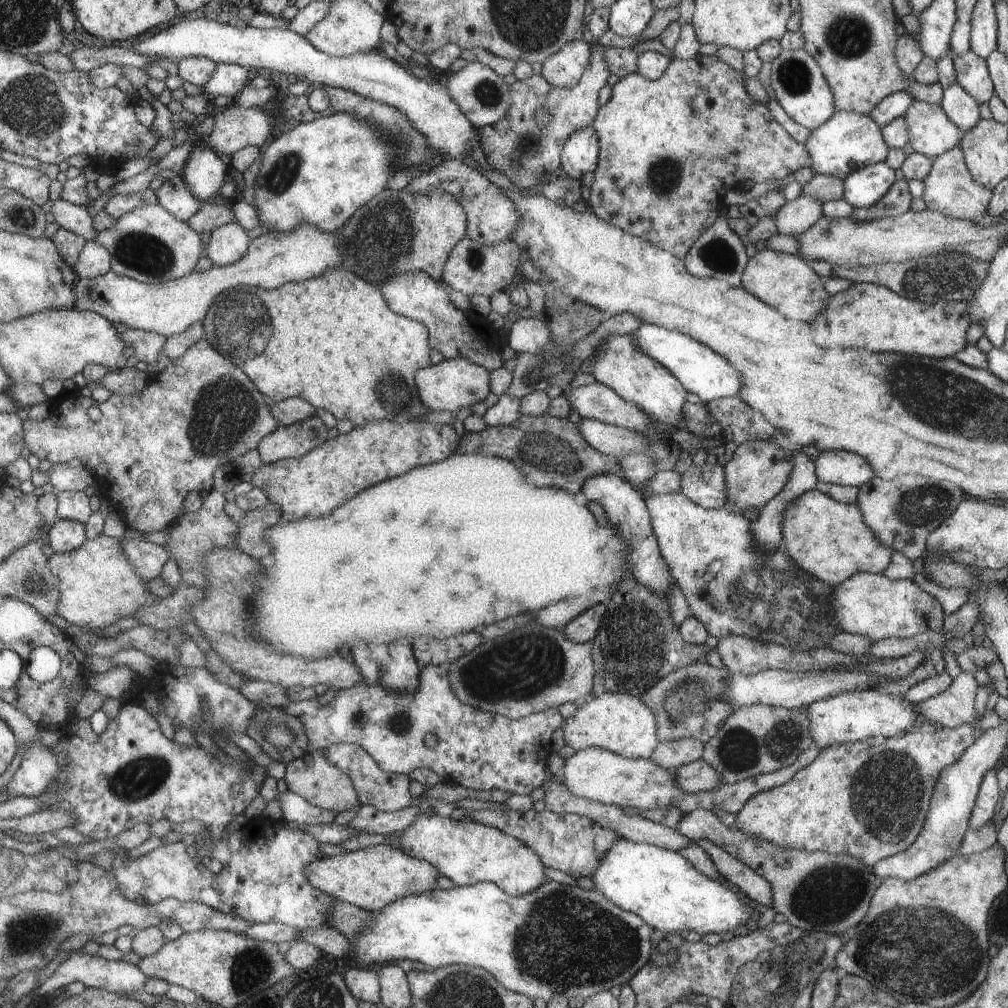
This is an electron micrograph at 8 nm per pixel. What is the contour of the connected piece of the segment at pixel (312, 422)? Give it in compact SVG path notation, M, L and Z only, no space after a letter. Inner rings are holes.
M312 415L302 423L290 426L281 424L276 431L261 441L257 451L265 465L290 457L300 458L319 447L326 438L328 434L324 422L318 415Z

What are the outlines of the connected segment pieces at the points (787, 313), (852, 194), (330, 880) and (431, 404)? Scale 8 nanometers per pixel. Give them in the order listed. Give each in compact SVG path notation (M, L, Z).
M764 248L748 259L741 286L786 318L811 323L827 308L829 302L828 292L820 278L804 258Z
M880 161L859 168L844 180L844 200L854 208L867 207L877 203L896 182L895 170Z
M392 845L365 847L333 857L328 855L322 860L310 864L305 869L305 873L312 885L318 890L328 893L336 901L344 901L373 912L382 911L384 907L388 907L395 900L403 899L405 896L422 895L426 891L436 889L436 879L442 875L433 864L408 856L407 853L392 847Z
M465 358L444 359L439 364L420 369L416 372L416 384L421 401L430 411L449 410L454 413L492 396L491 371Z

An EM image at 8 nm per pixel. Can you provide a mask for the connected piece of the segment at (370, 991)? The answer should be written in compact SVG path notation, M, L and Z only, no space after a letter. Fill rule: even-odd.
M350 968L344 974L344 978L351 989L352 996L358 1001L366 1001L369 1003L378 1003L381 1001L380 981L378 973L374 970L359 968Z

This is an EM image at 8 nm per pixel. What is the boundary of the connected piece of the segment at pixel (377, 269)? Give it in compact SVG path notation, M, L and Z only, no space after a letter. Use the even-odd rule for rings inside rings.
M442 189L425 193L405 190L379 192L363 204L340 228L339 248L345 260L340 268L380 286L398 273L424 271L442 279L456 243L467 236L467 212L460 200Z

